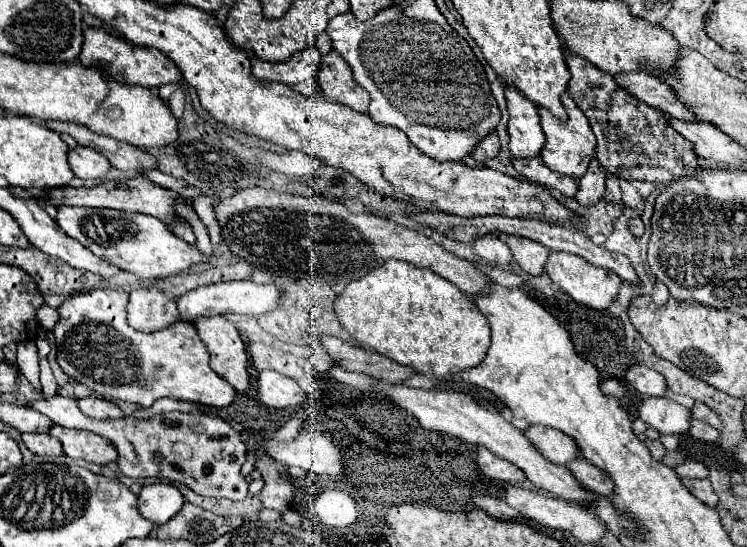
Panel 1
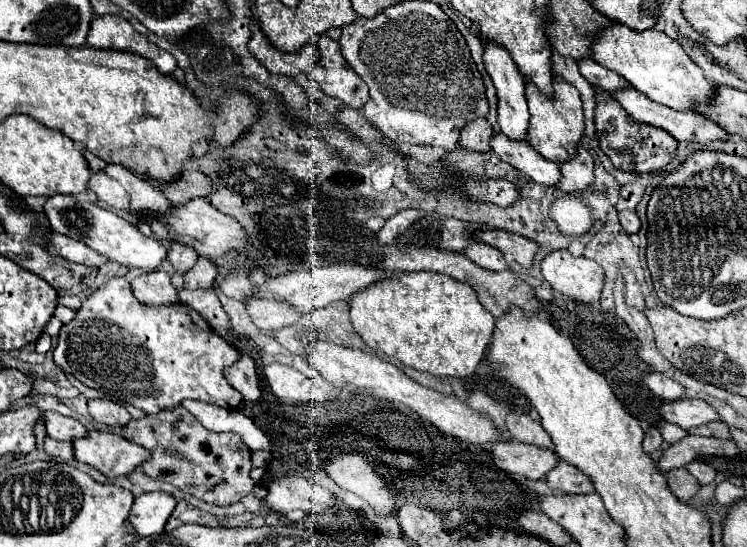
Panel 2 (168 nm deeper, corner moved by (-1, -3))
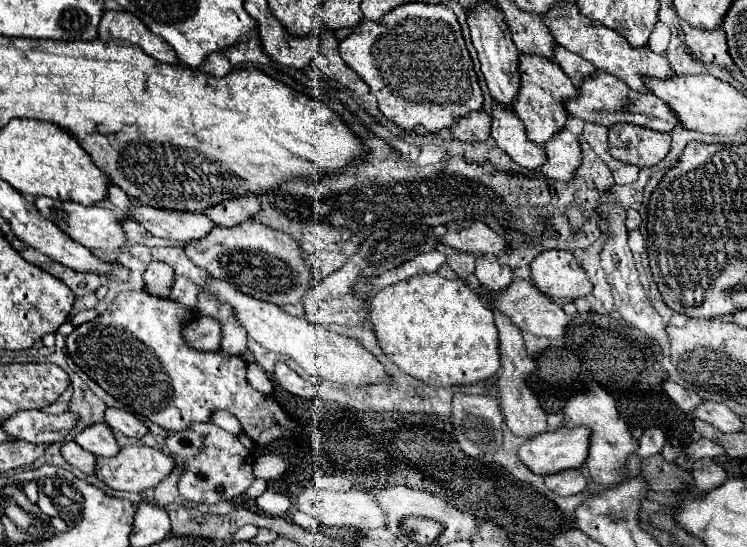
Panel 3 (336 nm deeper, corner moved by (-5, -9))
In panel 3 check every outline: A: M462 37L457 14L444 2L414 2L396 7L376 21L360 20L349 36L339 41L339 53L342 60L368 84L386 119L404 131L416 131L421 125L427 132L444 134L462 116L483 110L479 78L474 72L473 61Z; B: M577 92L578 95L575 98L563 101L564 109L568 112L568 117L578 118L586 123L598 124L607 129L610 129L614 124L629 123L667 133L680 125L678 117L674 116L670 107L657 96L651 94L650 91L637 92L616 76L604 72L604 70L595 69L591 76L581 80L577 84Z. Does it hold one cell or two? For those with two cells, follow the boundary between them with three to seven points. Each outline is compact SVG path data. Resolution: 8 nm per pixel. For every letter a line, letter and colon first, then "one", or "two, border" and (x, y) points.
A: one
B: one

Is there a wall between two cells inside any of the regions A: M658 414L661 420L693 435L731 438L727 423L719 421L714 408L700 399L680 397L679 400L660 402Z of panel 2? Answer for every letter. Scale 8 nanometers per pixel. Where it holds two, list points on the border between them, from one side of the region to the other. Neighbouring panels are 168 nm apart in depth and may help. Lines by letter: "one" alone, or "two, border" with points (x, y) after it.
A: two, border (718, 421), (713, 420), (701, 423), (694, 426), (689, 432)

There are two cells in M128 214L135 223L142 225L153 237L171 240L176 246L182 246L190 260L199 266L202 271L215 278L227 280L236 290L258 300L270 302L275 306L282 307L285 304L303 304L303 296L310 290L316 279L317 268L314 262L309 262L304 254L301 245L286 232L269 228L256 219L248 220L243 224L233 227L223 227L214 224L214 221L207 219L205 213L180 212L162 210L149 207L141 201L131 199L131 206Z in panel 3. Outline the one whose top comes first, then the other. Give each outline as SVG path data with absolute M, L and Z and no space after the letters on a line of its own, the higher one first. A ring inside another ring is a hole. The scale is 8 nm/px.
M131 199L128 214L135 223L142 225L153 237L171 240L184 247L193 240L208 236L217 224L207 219L205 213L180 212L149 207Z
M256 219L233 227L215 226L208 236L183 248L186 256L205 273L227 280L243 294L279 307L303 304L304 294L316 279L317 268L302 256L303 249L296 239Z

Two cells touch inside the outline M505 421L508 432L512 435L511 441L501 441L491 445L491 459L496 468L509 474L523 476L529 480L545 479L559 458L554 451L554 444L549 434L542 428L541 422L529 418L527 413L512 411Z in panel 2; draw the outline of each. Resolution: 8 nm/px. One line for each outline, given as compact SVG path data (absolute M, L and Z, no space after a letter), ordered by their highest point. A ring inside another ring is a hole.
M512 411L505 421L508 432L512 435L512 440L522 444L539 446L539 448L549 448L554 451L554 444L551 442L549 434L542 428L541 422L536 422L529 418L527 413Z
M501 441L491 445L491 459L496 468L529 480L545 479L559 458L549 448L539 448L521 442Z

